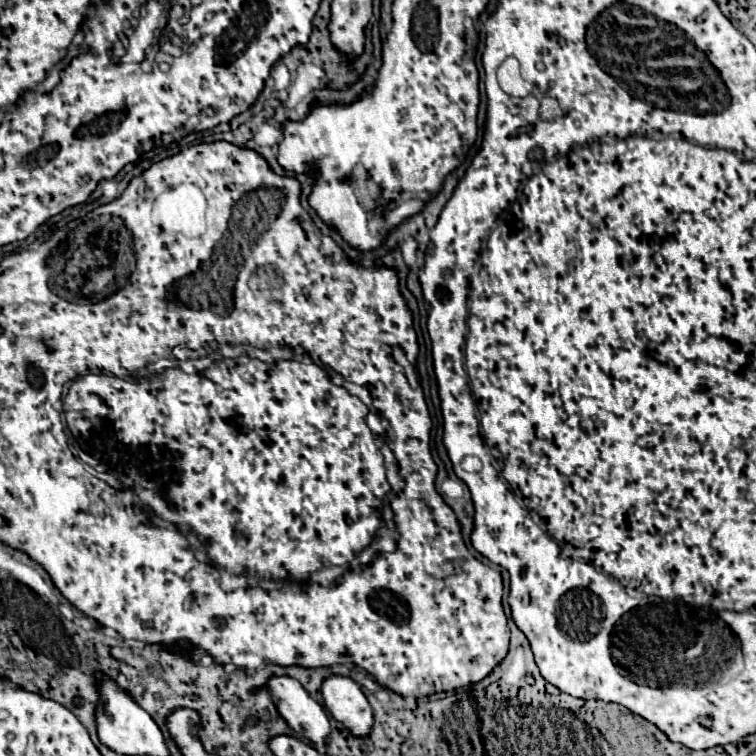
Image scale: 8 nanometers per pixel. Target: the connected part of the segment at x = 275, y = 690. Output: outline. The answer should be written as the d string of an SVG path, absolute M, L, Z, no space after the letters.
M272 677L268 687L284 721L310 743L318 747L326 745L330 735L330 721L322 705L318 705L292 677Z

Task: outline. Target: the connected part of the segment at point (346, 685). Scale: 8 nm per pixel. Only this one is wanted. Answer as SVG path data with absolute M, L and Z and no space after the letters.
M328 677L322 683L322 695L332 717L340 721L354 737L370 735L374 715L358 683L350 677Z

